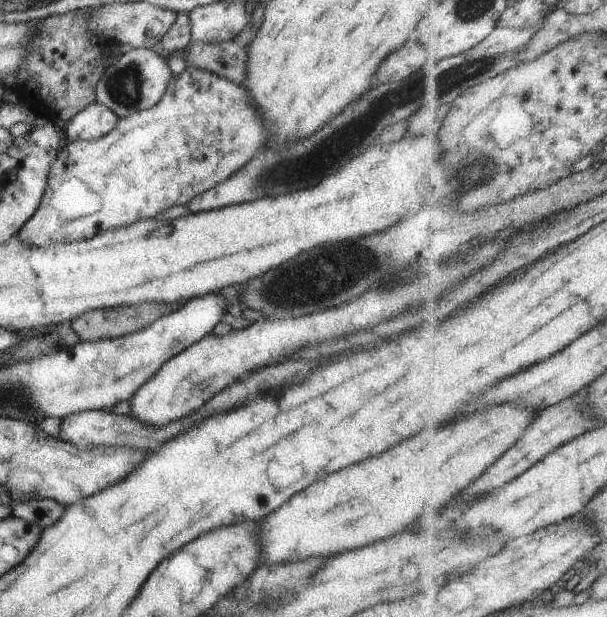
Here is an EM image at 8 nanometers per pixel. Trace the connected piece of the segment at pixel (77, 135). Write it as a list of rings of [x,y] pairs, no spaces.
[[[95,102],[73,114],[62,126],[67,141],[89,141],[108,134],[117,120],[117,116],[111,110]]]

